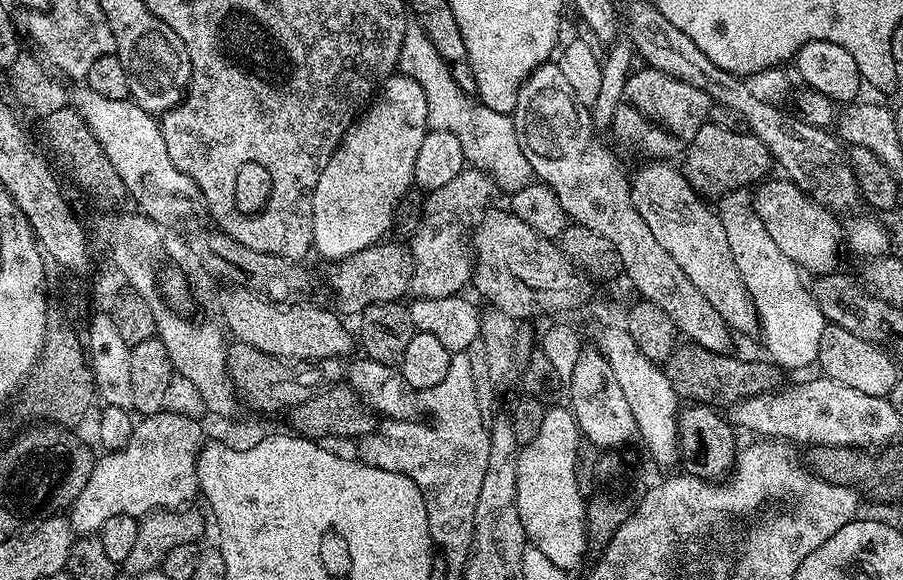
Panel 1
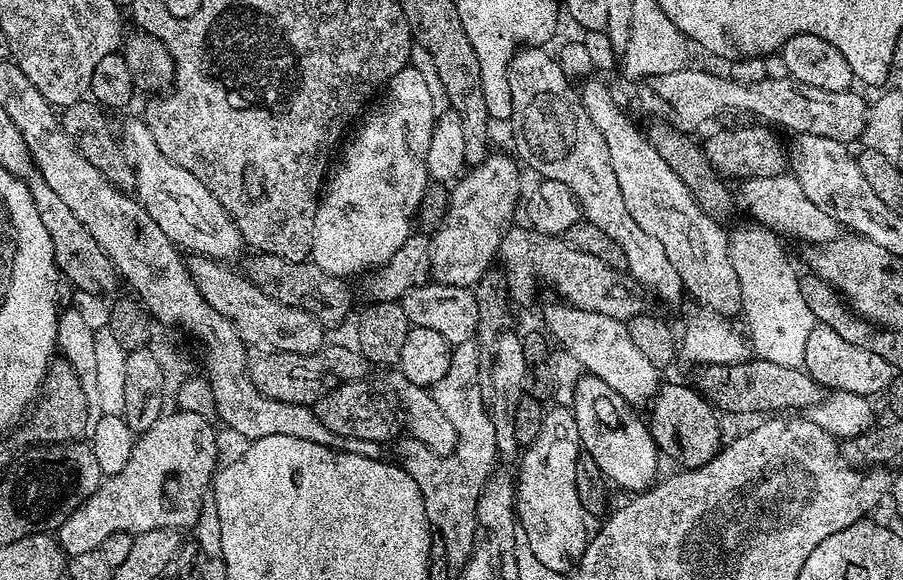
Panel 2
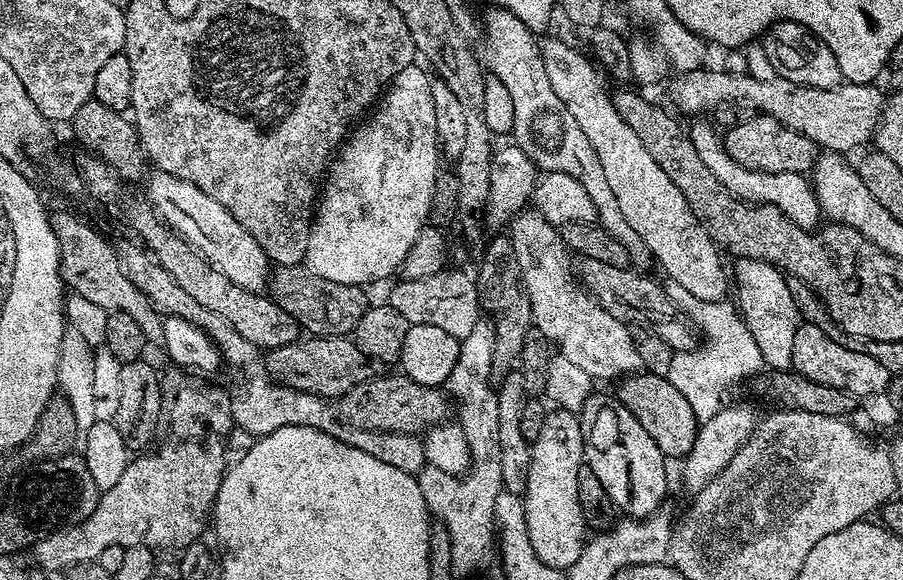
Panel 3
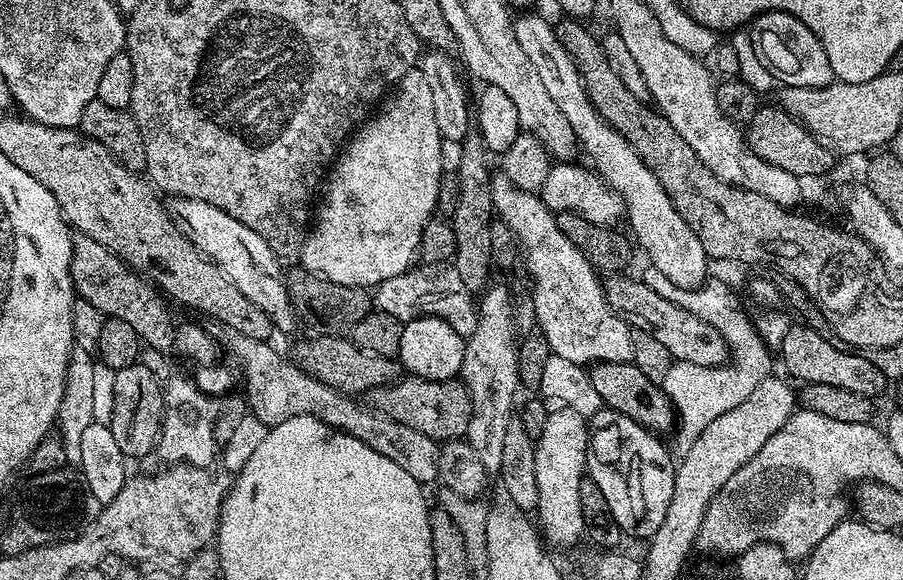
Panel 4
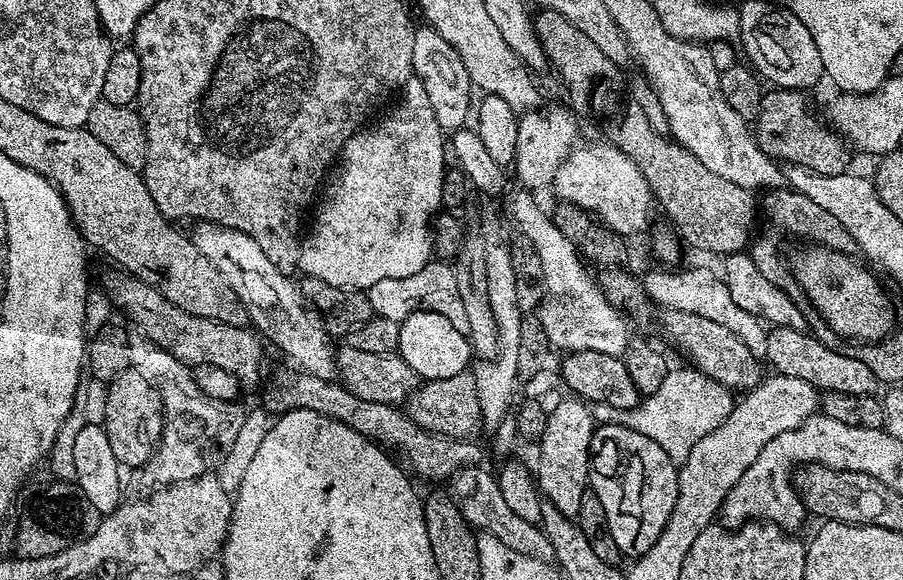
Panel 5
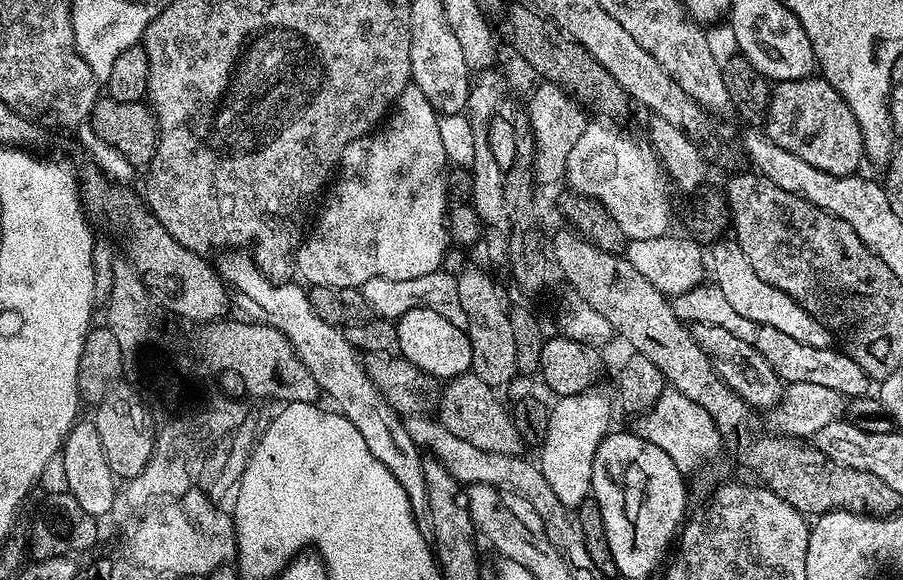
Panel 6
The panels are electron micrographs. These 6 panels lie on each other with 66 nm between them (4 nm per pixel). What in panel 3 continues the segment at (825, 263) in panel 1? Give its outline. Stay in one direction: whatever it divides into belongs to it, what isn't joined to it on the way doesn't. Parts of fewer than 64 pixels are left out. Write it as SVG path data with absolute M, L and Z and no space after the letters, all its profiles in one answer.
M691 125L690 133L700 158L706 162L711 173L726 186L727 190L730 190L734 198L777 207L782 214L788 216L789 219L802 228L815 229L821 223L822 213L816 197L816 190L807 175L799 172L770 174L769 172L750 170L746 166L734 162L734 158L730 158L730 154L724 148L721 133L719 131L716 133L710 125Z

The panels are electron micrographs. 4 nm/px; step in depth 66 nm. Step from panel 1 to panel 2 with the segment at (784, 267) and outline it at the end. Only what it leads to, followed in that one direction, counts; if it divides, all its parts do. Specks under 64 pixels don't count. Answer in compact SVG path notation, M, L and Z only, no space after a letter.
M749 224L750 226L742 226L735 231L732 230L729 233L729 242L728 242L728 253L730 254L730 262L731 266L734 269L734 274L737 275L738 284L739 284L739 298L740 298L740 314L741 317L744 316L744 322L746 324L746 331L751 349L753 353L764 360L768 360L769 362L775 362L777 364L781 364L783 366L790 366L794 368L799 368L803 365L804 362L804 350L806 350L806 342L808 341L808 337L810 335L810 331L816 325L818 321L813 318L813 314L810 311L810 308L802 299L801 294L801 286L799 282L798 272L795 272L793 266L790 264L783 248L780 246L781 239L772 232L771 229L765 228L763 225L757 224Z

